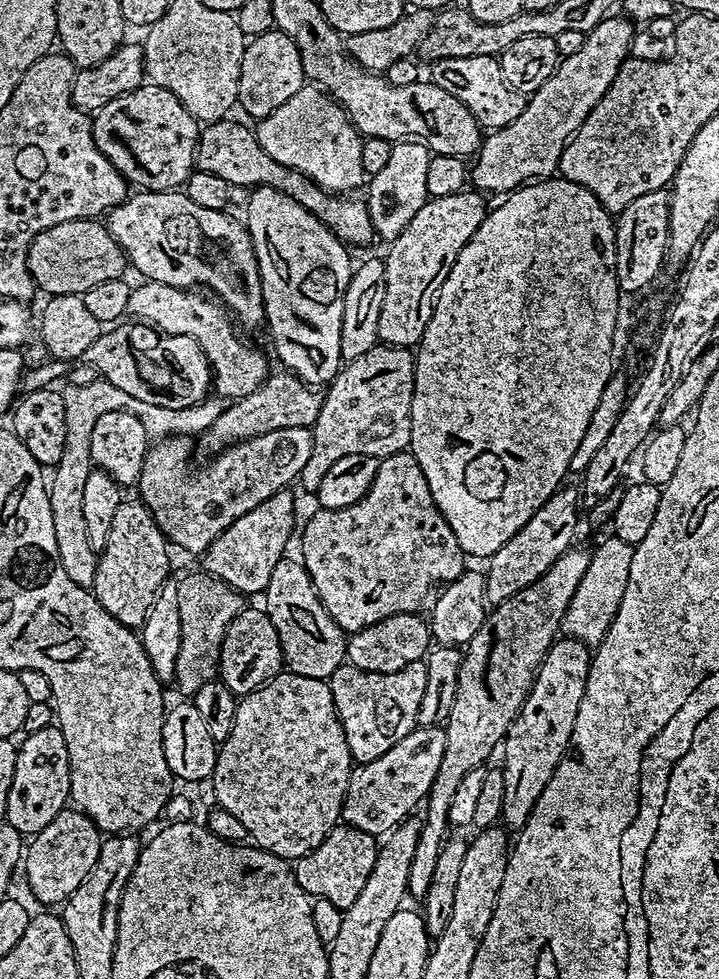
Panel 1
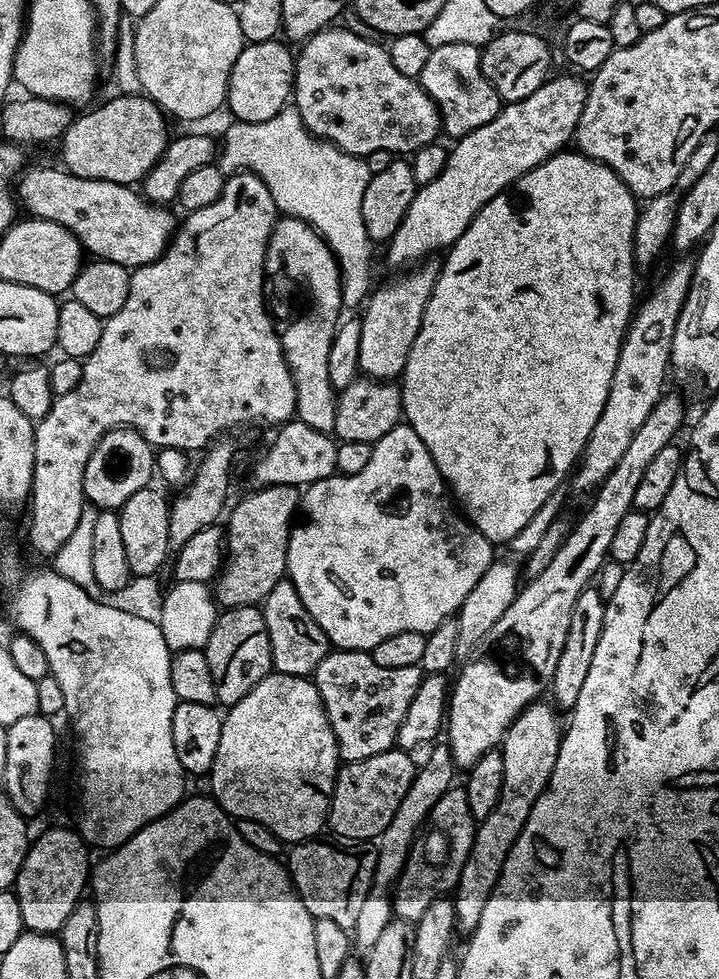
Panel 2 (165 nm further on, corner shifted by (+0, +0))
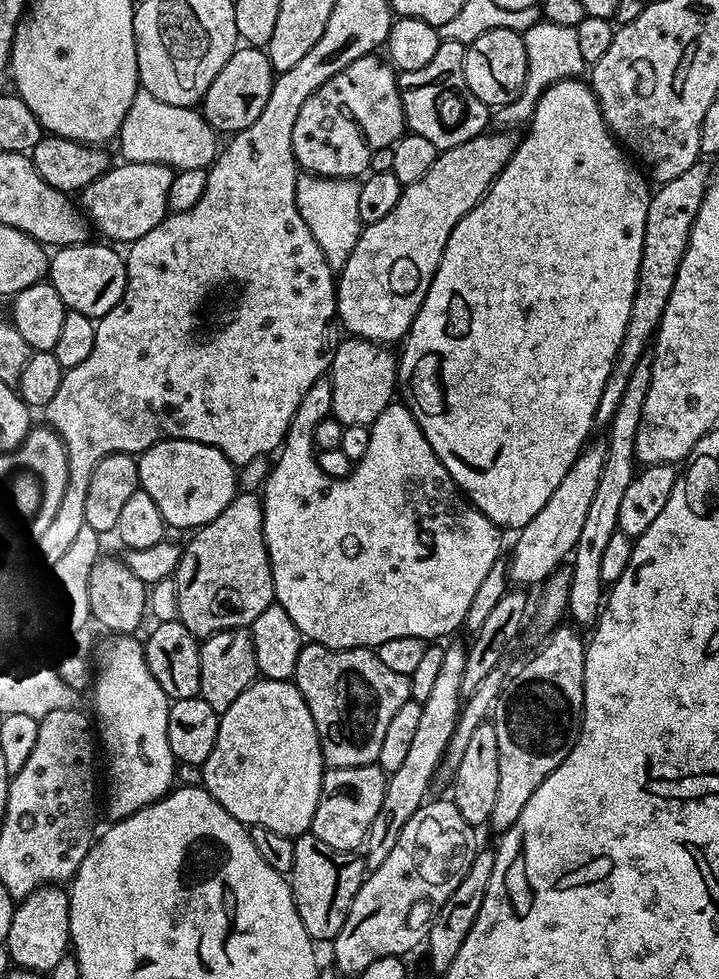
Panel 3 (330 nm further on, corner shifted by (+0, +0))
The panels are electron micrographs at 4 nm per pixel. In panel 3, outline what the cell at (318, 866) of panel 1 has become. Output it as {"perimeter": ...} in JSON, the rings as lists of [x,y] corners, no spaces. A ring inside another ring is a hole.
{"perimeter":[[[311,834],[295,837],[294,866],[290,873],[292,897],[298,918],[302,918],[302,926],[306,926],[306,934],[313,941],[335,940],[346,922],[346,914],[350,914],[350,906],[365,875],[366,865],[359,851],[334,850],[334,846],[326,846],[322,838]]]}

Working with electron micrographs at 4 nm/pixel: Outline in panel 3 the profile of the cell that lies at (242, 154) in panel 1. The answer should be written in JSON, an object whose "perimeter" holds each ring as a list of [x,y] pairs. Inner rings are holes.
{"perimeter":[[[158,162],[118,164],[117,168],[116,165],[109,167],[108,171],[94,178],[94,182],[87,184],[79,193],[78,204],[91,227],[95,231],[97,228],[105,236],[101,236],[105,241],[128,246],[133,240],[142,238],[142,234],[150,234],[150,230],[169,215],[170,182],[174,182],[176,172]]]}

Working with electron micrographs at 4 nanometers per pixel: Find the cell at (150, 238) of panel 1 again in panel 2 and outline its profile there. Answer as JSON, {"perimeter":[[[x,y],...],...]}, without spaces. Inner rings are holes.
{"perimeter":[[[60,166],[30,168],[18,180],[19,207],[23,211],[25,208],[29,217],[58,222],[58,226],[70,230],[85,253],[97,260],[118,262],[124,268],[135,270],[154,262],[172,239],[174,220],[172,224],[169,209],[148,203],[135,187],[94,178],[78,178]]]}

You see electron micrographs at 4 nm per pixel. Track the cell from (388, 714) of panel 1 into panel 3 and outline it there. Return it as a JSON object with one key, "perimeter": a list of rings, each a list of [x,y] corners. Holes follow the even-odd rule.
{"perimeter":[[[311,642],[305,643],[298,654],[294,683],[302,698],[306,698],[310,714],[314,714],[314,726],[318,730],[324,762],[328,768],[353,768],[376,763],[378,750],[382,750],[382,737],[390,727],[394,713],[412,694],[411,679],[397,674],[395,670],[389,670],[373,649],[327,648]]]}

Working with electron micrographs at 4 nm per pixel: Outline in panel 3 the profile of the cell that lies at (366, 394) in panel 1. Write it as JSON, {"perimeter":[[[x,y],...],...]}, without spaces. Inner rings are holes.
{"perimeter":[[[241,491],[214,518],[214,522],[204,524],[191,533],[192,541],[183,545],[180,561],[174,573],[178,590],[178,618],[197,638],[213,636],[215,632],[231,628],[248,628],[276,599],[272,567],[266,550],[264,537],[264,501],[259,495]]]}

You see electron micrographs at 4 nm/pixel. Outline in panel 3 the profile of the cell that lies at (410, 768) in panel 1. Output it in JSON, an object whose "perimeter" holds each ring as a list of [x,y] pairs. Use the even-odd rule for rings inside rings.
{"perimeter":[[[377,763],[353,768],[328,768],[322,778],[322,790],[318,798],[318,810],[314,810],[311,835],[322,838],[322,842],[326,842],[326,846],[334,846],[334,850],[357,851],[368,836],[370,822],[374,822],[382,806],[387,785],[388,776]]]}

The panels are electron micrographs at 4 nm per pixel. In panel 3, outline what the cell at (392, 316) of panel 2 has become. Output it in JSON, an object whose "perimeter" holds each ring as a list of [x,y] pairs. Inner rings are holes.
{"perimeter":[[[359,338],[341,339],[336,347],[336,353],[332,359],[330,379],[334,398],[332,399],[331,415],[339,424],[345,426],[372,426],[372,423],[388,408],[388,403],[398,392],[398,356],[391,347],[383,344],[375,344],[373,340],[361,340]]]}

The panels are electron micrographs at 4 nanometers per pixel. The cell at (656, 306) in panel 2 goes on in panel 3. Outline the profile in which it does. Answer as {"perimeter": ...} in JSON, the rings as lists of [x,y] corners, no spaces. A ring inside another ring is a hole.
{"perimeter":[[[589,443],[580,452],[580,456],[570,466],[566,478],[558,482],[554,494],[550,494],[550,502],[530,518],[526,527],[519,529],[516,545],[512,548],[512,561],[508,564],[508,576],[513,585],[543,585],[544,581],[561,567],[576,551],[578,537],[582,535],[582,526],[586,523],[586,514],[590,510],[590,501],[598,490],[598,478],[602,478],[602,464],[606,462],[607,443]]]}

